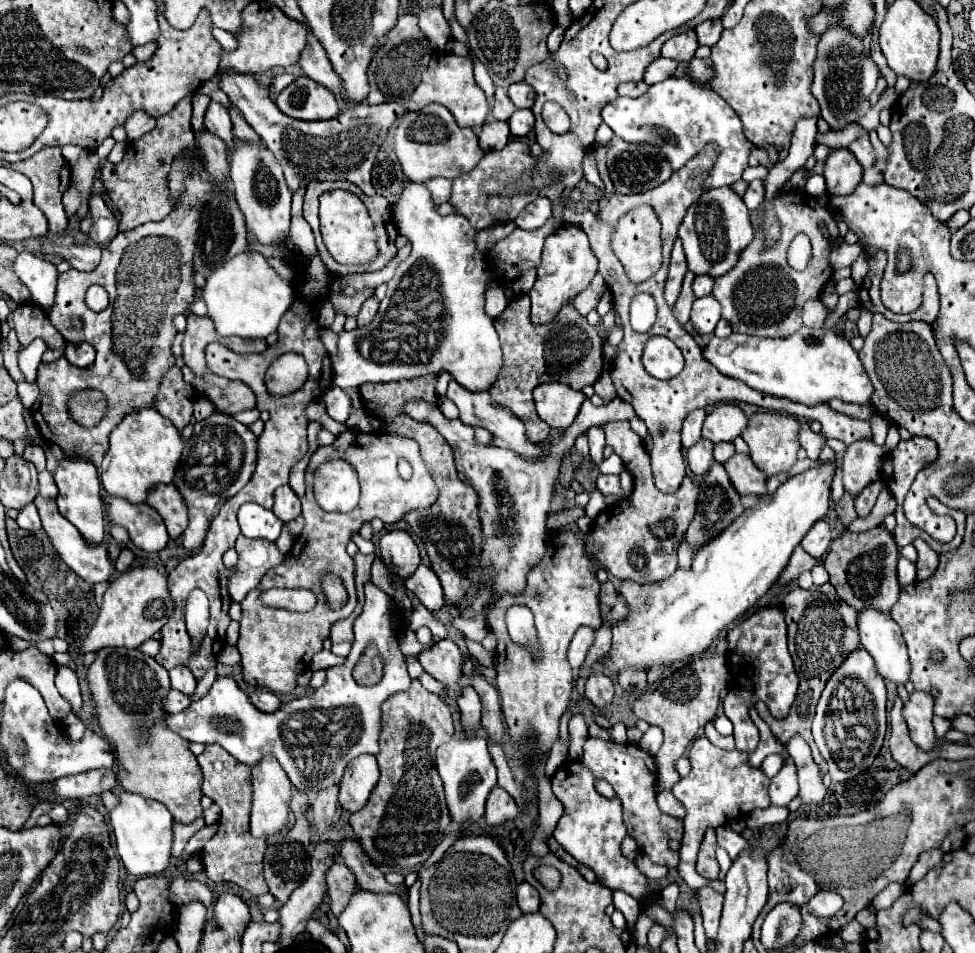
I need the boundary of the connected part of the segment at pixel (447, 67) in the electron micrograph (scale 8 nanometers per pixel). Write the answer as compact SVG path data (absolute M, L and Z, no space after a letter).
M437 53L431 57L427 71L423 73L421 83L411 93L407 109L409 111L421 111L429 103L439 103L447 107L453 117L457 119L459 127L481 127L487 121L489 105L483 89L473 79L473 63L469 57L459 57L453 53Z

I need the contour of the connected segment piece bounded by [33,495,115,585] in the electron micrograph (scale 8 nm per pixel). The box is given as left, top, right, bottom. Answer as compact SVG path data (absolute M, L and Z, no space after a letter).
M37 495L33 503L35 503L35 507L37 507L39 515L41 515L45 533L49 535L55 551L57 551L59 557L65 561L65 565L67 565L69 569L73 569L83 581L87 581L87 583L91 583L91 585L101 583L101 581L109 581L111 575L113 575L113 571L115 571L115 567L113 567L113 563L109 561L105 547L103 547L103 545L93 545L93 547L89 547L89 545L83 541L83 537L79 535L79 531L75 531L75 527L71 527L71 523L67 523L67 519L63 519L63 515L59 515L59 511L57 511L57 507L55 507L55 501Z

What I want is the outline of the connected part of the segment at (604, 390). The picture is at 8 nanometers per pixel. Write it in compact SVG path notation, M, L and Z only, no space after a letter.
M603 371L603 375L597 379L597 383L593 385L593 389L595 389L595 393L603 399L603 405L607 405L607 403L611 403L617 395L615 395L615 387L613 387L613 383L611 383L611 377L609 377L609 371Z

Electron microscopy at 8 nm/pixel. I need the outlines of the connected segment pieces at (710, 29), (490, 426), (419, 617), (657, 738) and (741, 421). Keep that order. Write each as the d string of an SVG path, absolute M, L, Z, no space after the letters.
M713 19L713 21L703 21L695 27L695 33L697 33L697 41L699 45L715 45L721 37L721 19Z
M451 381L451 383L449 383L449 391L445 393L445 397L451 399L451 401L457 405L457 409L459 409L459 419L461 419L463 423L467 423L467 425L473 427L473 429L475 429L475 427L483 427L483 429L487 429L487 431L491 433L491 445L493 445L493 447L511 449L511 451L515 451L515 453L517 453L519 457L523 457L523 459L539 459L539 457L543 457L543 449L527 439L523 421L517 419L511 411L507 411L507 407L499 407L499 405L489 397L487 391L471 393L471 391L463 389L459 383Z
M419 605L419 607L407 617L407 627L409 627L411 631L417 631L417 629L423 627L423 625L429 627L431 633L437 635L437 637L441 637L441 639L447 639L447 637L449 637L447 627L445 627L431 611L427 611L423 605Z
M651 727L637 745L639 745L643 751L647 751L649 755L655 755L655 753L659 751L661 743L663 743L663 733L659 731L659 727Z
M719 404L705 417L703 423L703 437L721 443L721 441L733 441L739 437L747 427L747 419L742 410L736 404Z

